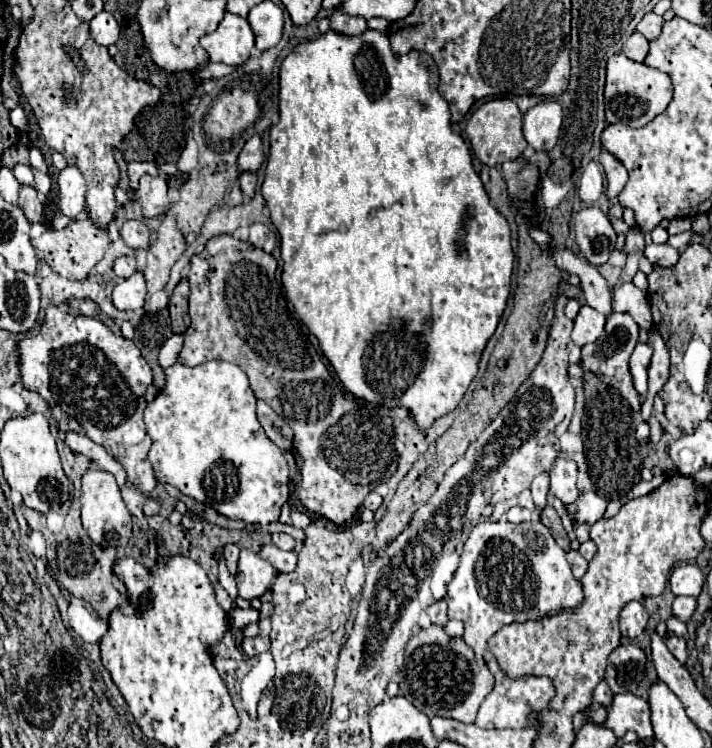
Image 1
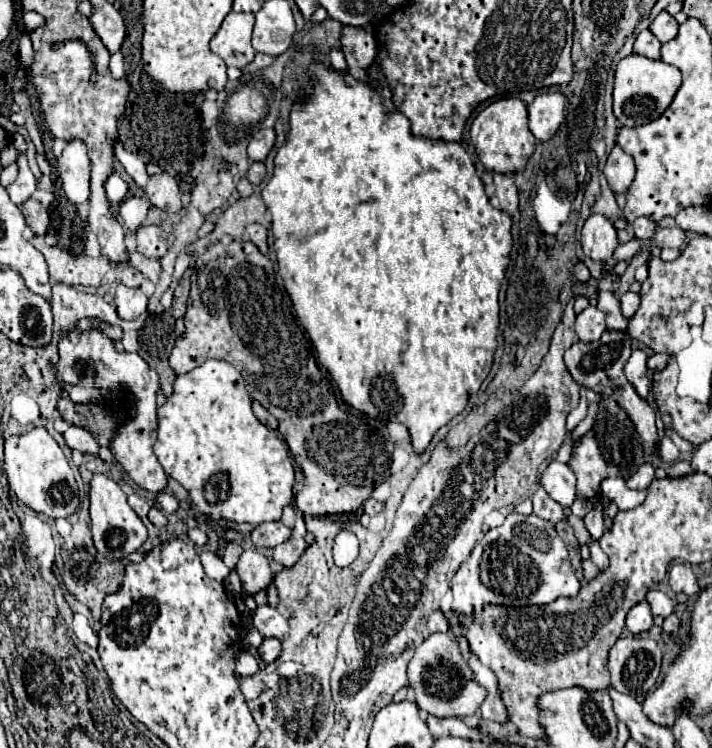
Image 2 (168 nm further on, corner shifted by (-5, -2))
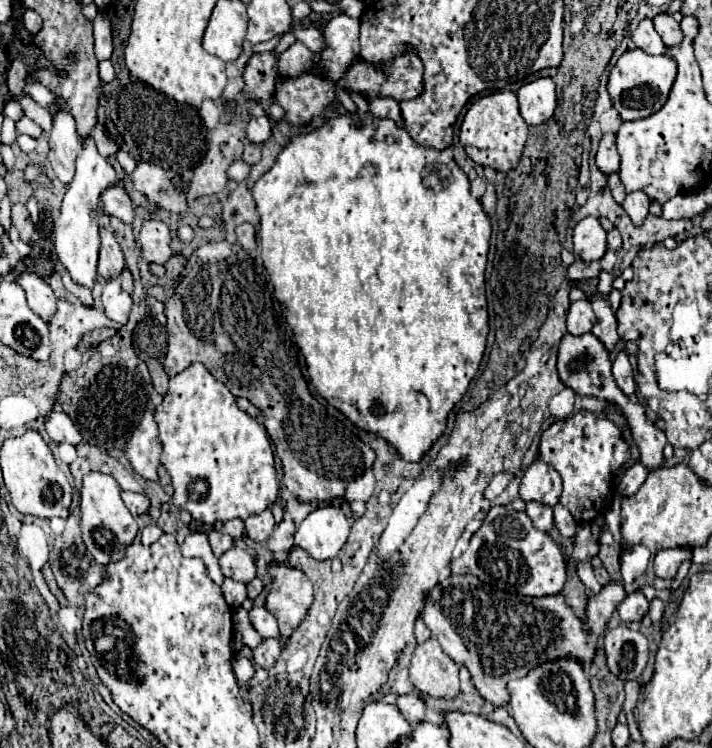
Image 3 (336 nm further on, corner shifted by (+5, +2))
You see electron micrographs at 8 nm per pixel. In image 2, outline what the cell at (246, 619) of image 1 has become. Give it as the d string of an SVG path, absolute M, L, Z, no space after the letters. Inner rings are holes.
M258 606L254 616L252 616L254 628L264 636L272 636L272 638L284 638L286 630L288 630L288 622L286 618L272 606Z

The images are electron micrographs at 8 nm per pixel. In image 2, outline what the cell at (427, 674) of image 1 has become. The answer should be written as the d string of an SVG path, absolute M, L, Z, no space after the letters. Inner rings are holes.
M434 632L430 634L414 652L410 664L408 664L408 680L410 680L410 688L416 694L416 704L420 710L424 710L426 714L438 716L438 718L448 718L448 716L472 716L478 712L480 704L486 698L486 688L482 688L476 680L474 674L470 672L470 666L464 664L464 658L458 650L458 642L448 634L448 632Z

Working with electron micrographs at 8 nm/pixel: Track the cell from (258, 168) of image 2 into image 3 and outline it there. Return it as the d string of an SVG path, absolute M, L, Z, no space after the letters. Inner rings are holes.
M248 142L248 144L244 146L244 154L242 154L242 158L244 158L244 162L248 162L250 166L254 166L254 164L260 160L260 144L252 144L252 142Z

